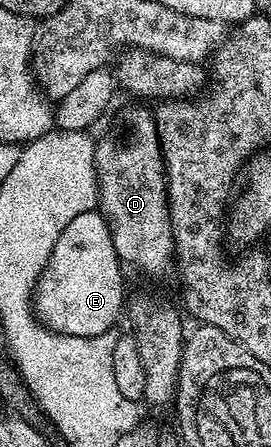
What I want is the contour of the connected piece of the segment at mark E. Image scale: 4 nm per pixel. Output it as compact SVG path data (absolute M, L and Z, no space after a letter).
M91 211L75 216L74 219L70 220L70 223L66 224L66 229L62 231L58 236L57 245L53 253L49 257L49 261L45 265L45 269L41 271L40 278L36 281L34 306L35 314L40 320L40 324L47 327L47 329L53 329L56 333L62 335L70 335L71 337L82 337L85 339L100 339L105 336L104 333L116 320L120 317L120 308L125 308L126 297L124 301L124 276L126 276L125 270L122 268L120 263L120 257L116 254L116 248L112 242L112 232L108 226L108 222L103 213L99 211Z

